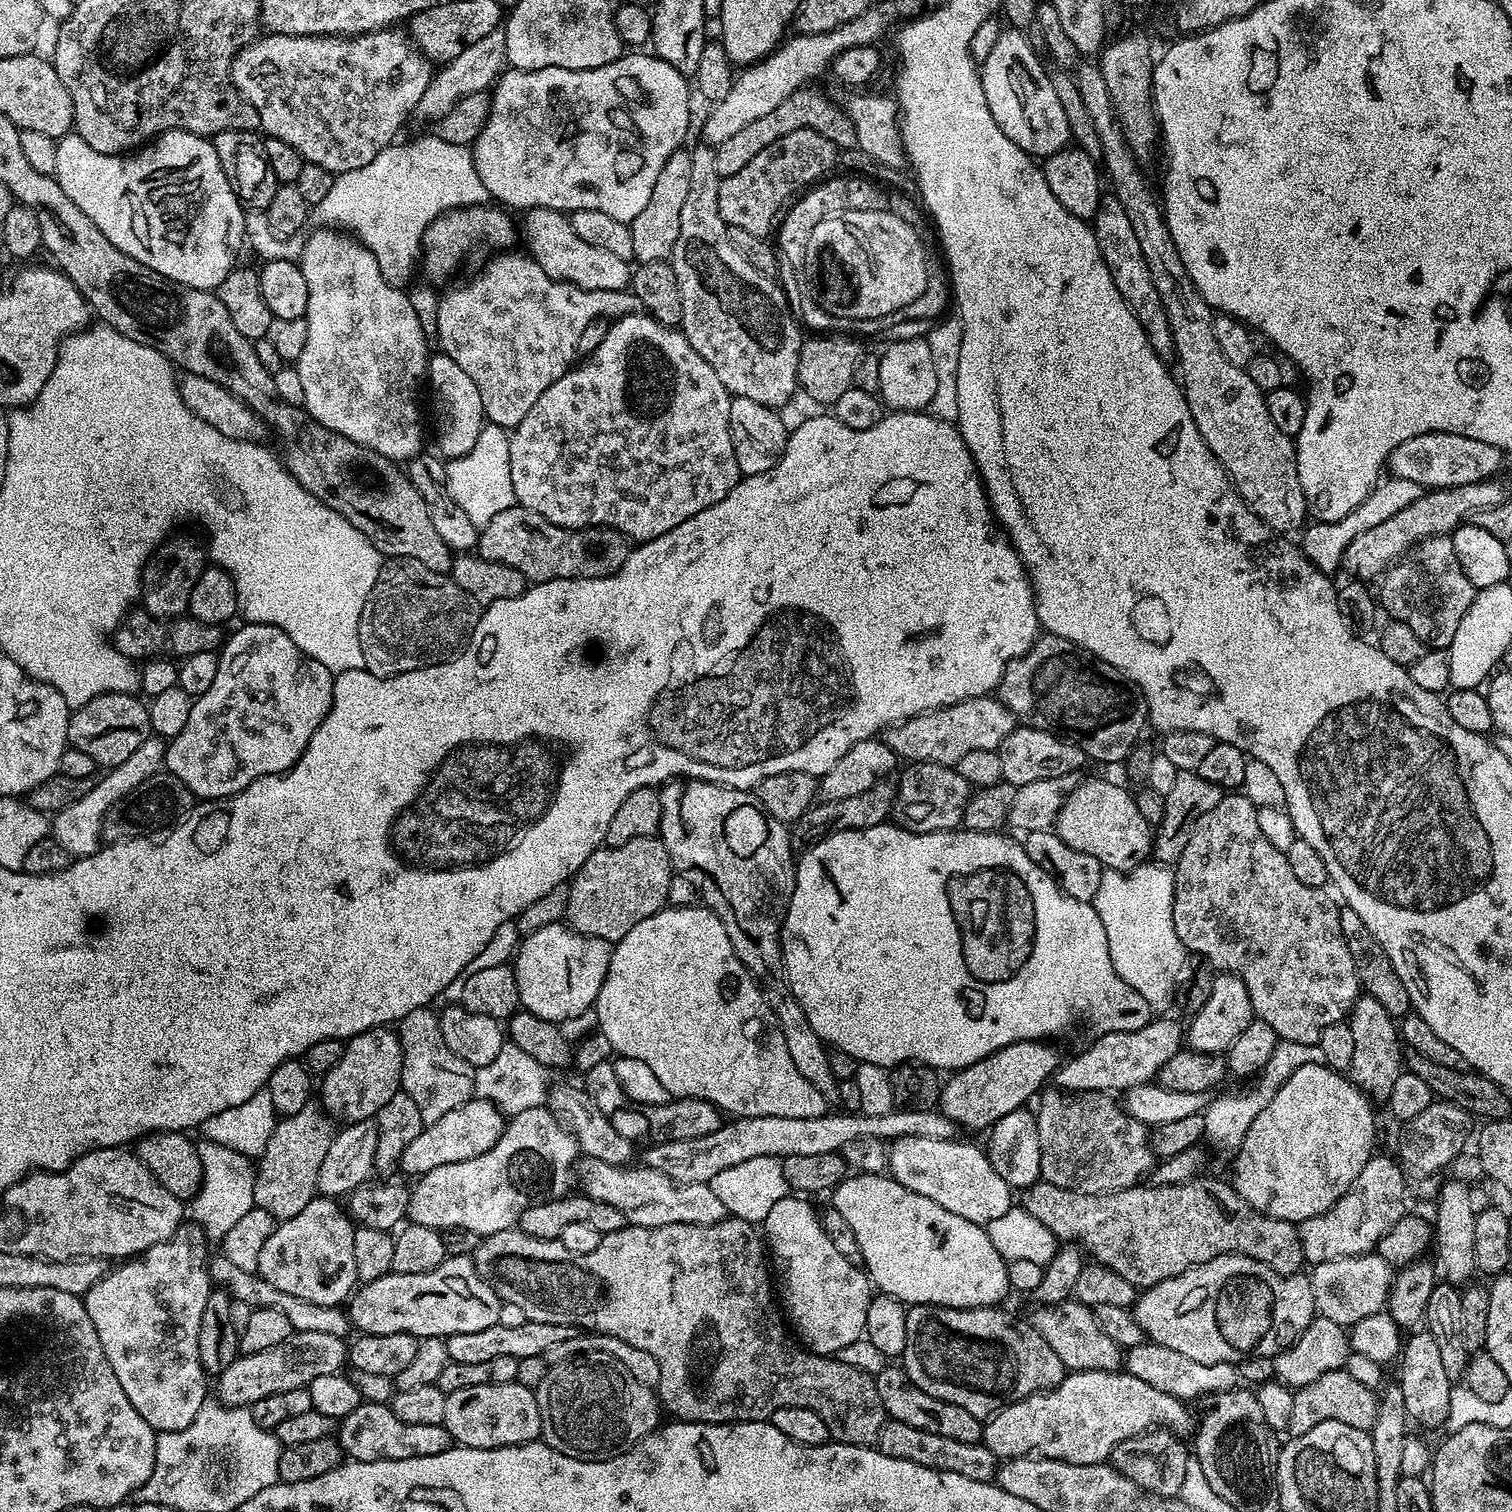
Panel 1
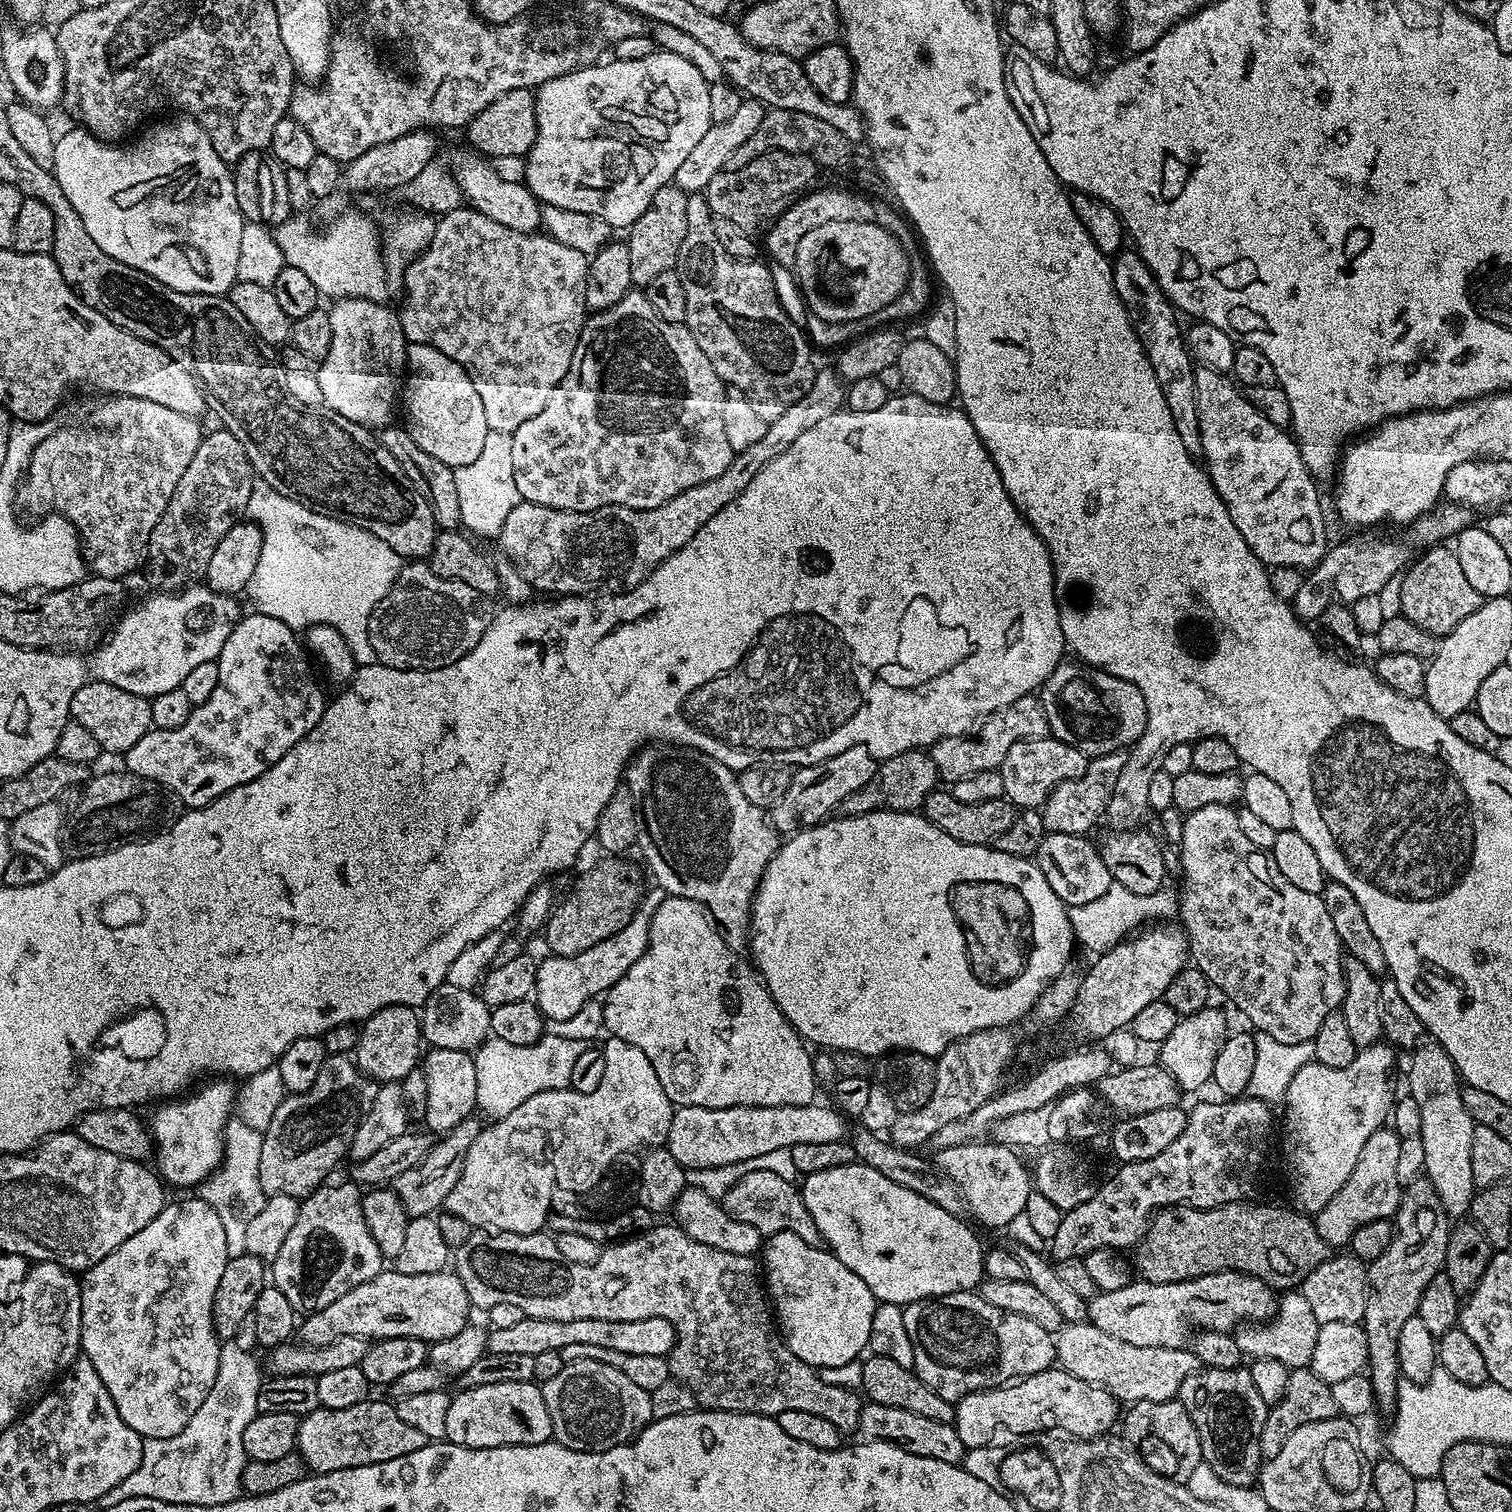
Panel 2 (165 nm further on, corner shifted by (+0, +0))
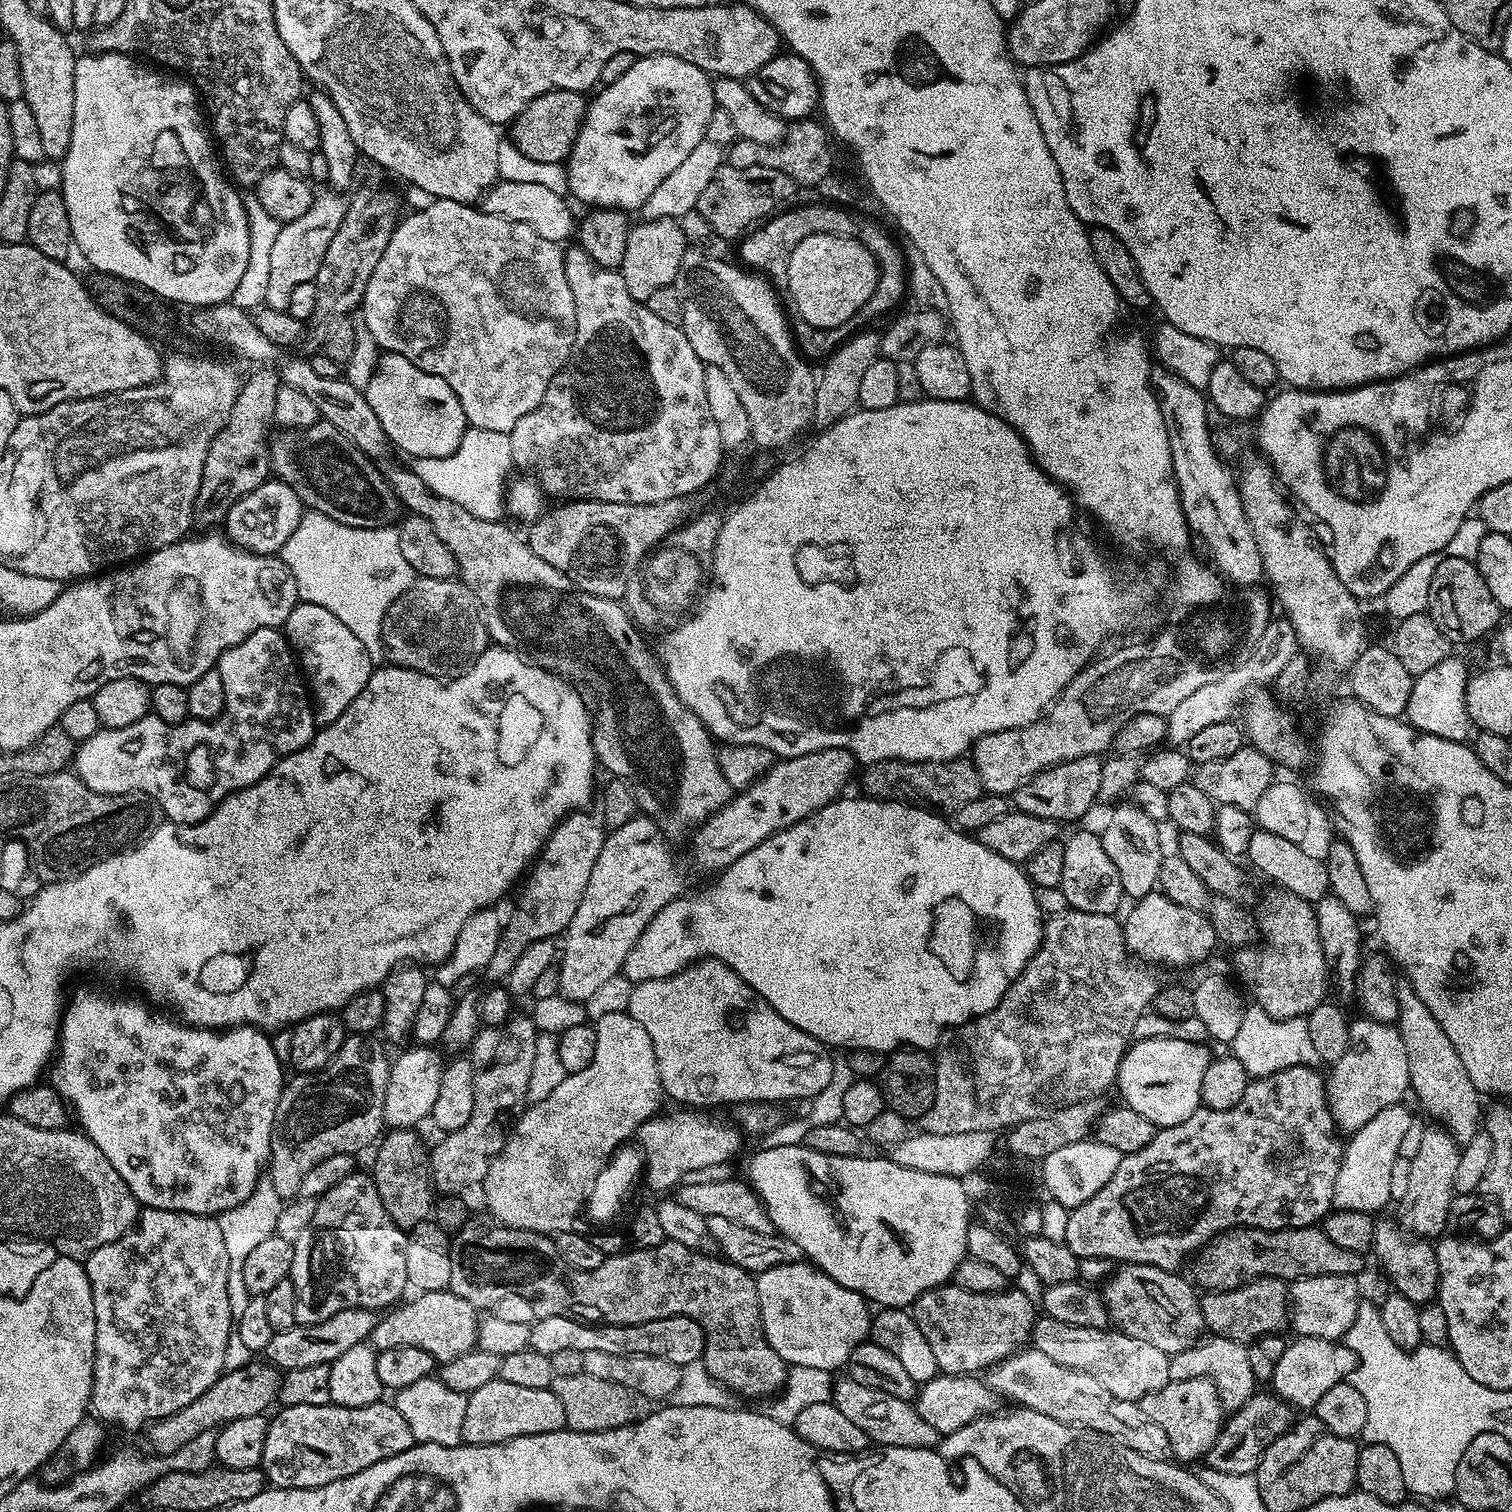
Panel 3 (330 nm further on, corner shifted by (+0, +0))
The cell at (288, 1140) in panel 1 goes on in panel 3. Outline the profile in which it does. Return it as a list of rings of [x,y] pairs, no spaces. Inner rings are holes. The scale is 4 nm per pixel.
[[[352,1034],[344,1041],[344,1045],[338,1050],[330,1063],[328,1063],[321,1072],[310,1072],[307,1074],[296,1074],[285,1083],[283,1092],[280,1093],[280,1101],[276,1107],[276,1117],[272,1123],[272,1137],[270,1138],[270,1150],[272,1153],[268,1156],[266,1165],[266,1176],[272,1180],[274,1189],[277,1190],[280,1197],[292,1198],[297,1195],[300,1188],[302,1178],[306,1178],[309,1170],[314,1170],[314,1166],[318,1166],[318,1162],[322,1162],[322,1158],[330,1158],[334,1154],[356,1154],[359,1148],[375,1145],[378,1137],[381,1135],[384,1123],[384,1099],[386,1098],[386,1082],[388,1081],[388,1069],[390,1067],[389,1057],[384,1057],[384,1052],[378,1045],[372,1041],[372,1038],[361,1038],[359,1035]]]

